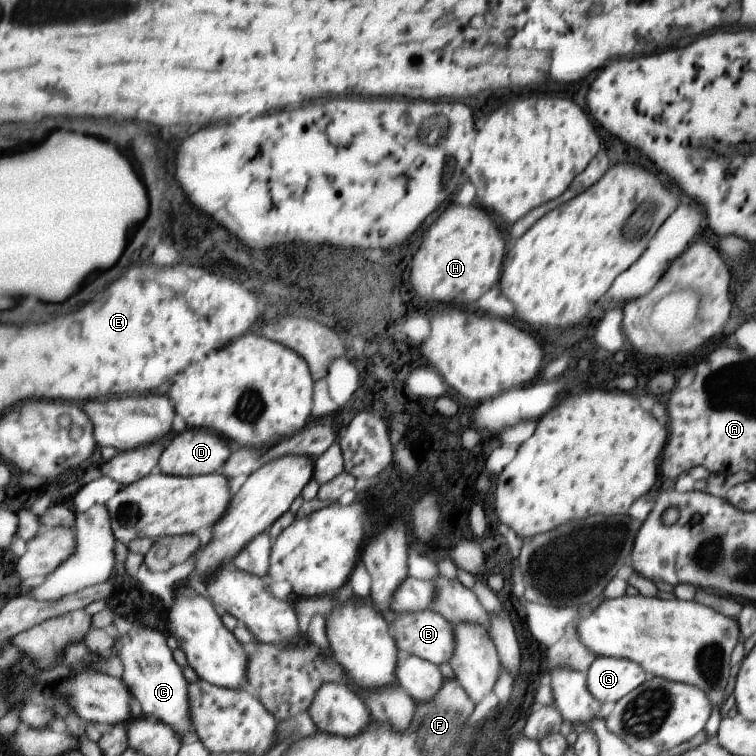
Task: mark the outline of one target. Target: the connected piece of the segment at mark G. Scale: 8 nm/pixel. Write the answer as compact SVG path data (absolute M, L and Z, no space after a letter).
M597 657L585 671L585 684L599 704L613 704L643 684L647 677L644 669L629 659Z

